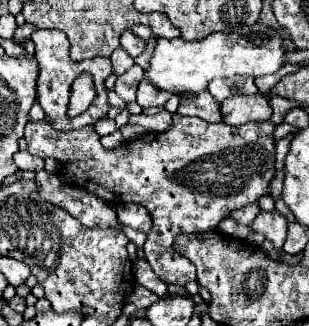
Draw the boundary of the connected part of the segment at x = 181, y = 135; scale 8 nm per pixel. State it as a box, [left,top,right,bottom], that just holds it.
[24,114,274,286]

